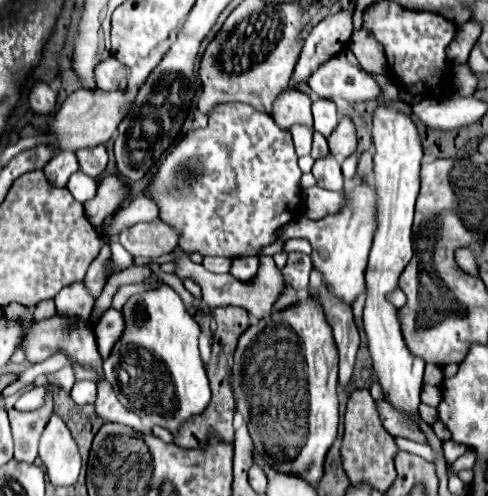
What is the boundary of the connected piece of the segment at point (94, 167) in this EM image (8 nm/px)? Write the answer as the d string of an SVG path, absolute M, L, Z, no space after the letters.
M96 145L92 149L80 149L76 151L76 157L78 157L80 169L94 179L106 169L106 163L108 163L108 153L104 145Z

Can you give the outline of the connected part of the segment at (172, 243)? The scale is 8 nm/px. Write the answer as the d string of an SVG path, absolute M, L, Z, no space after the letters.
M156 219L150 223L136 223L128 231L124 229L118 241L132 257L156 261L158 257L168 255L178 247L180 233L176 235L176 231L168 223Z

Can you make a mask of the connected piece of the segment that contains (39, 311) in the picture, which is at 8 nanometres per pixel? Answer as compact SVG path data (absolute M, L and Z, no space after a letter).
M48 299L48 301L42 301L40 305L36 305L36 309L34 309L34 319L40 321L40 319L46 319L46 317L52 317L54 313L56 313L54 301Z

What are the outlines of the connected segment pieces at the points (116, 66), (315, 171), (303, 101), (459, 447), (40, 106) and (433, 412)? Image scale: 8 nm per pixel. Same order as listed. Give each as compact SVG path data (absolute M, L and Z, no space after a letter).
M108 57L96 67L96 83L104 91L124 91L128 77L130 77L130 69L124 67L114 57Z
M334 155L318 159L312 167L312 175L316 177L316 185L328 191L342 191L344 179L340 171L340 161Z
M286 89L274 103L274 109L272 109L272 117L276 121L276 125L280 129L290 129L292 125L306 125L306 127L312 127L314 121L312 121L312 99L298 91L298 89Z
M452 440L443 442L442 448L444 457L446 461L450 464L456 461L456 459L458 459L468 450L468 448L465 445L456 443Z
M42 81L34 83L34 87L32 87L32 109L42 113L42 115L48 115L54 109L54 103L56 103L56 93L50 89L50 85L46 85Z
M422 402L419 405L419 414L422 420L424 420L429 425L434 424L438 419L437 409Z

